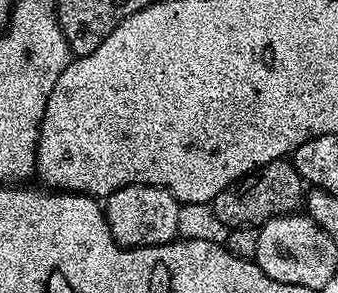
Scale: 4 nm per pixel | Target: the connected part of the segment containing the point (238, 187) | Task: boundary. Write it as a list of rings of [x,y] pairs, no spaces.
[[[291,160],[271,161],[256,172],[235,181],[210,202],[212,209],[229,227],[237,229],[247,225],[265,225],[272,217],[297,212],[306,201],[306,182],[298,175]]]

